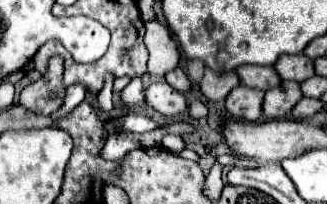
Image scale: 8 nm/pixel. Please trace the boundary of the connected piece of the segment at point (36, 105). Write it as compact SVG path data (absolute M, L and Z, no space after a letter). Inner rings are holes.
M52 58L50 60L50 70L38 80L28 84L22 94L20 94L20 106L26 110L32 110L36 114L48 116L52 114L64 98L64 86L62 86L62 58Z

